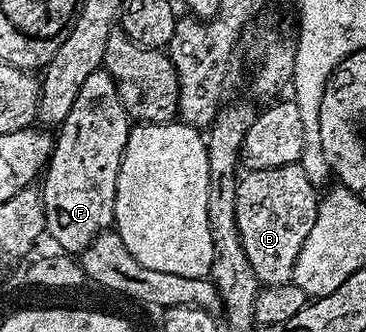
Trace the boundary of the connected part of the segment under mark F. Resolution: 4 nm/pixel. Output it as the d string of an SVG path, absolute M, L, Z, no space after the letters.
M103 70L82 82L74 110L66 114L54 136L52 157L42 176L44 226L57 249L79 254L100 232L113 227L118 170L126 150L130 117L120 101L114 78Z

